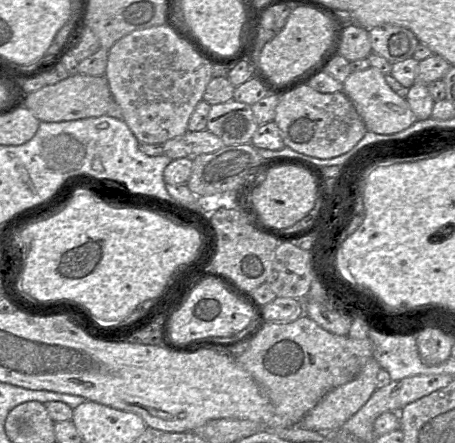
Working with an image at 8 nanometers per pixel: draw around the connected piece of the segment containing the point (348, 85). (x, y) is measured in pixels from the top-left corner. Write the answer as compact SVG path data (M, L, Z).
M375 67L351 72L343 82L342 91L353 103L368 131L383 135L394 134L409 128L417 121L406 98L393 91L385 82L384 74Z

